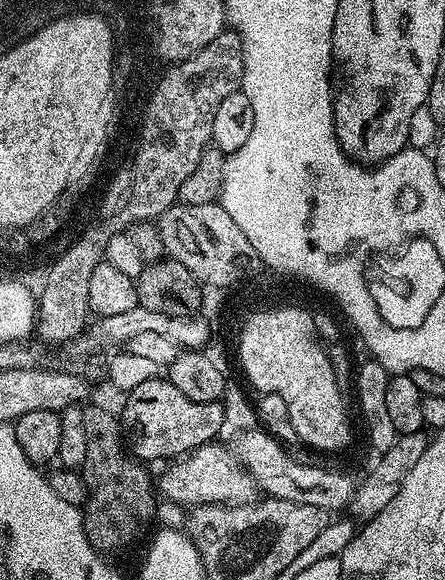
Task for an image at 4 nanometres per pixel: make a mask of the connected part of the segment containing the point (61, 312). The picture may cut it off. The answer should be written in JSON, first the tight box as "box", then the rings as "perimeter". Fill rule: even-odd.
{"box":[36,213,130,342],"perimeter":[[[119,213],[109,219],[103,220],[97,228],[93,228],[86,237],[76,247],[62,254],[56,255],[52,259],[53,267],[49,270],[49,275],[43,278],[43,285],[39,291],[39,317],[36,319],[36,333],[41,333],[41,338],[45,342],[69,342],[85,326],[85,321],[91,318],[89,308],[89,293],[91,292],[91,272],[105,257],[107,240],[111,240],[113,234],[124,234],[130,229],[128,224],[119,226]]]}

